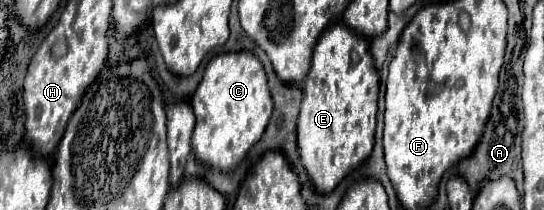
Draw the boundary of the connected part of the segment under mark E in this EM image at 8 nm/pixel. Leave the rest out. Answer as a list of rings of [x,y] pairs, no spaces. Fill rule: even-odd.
[[[337,23],[323,31],[315,51],[311,71],[305,79],[303,87],[303,103],[297,121],[297,147],[301,155],[301,163],[313,181],[317,193],[331,193],[337,183],[355,167],[367,161],[375,145],[375,117],[377,117],[377,93],[379,93],[379,75],[373,65],[373,57],[369,53],[369,43],[361,39],[355,31],[349,31],[343,23]],[[351,51],[361,55],[357,65],[351,65]]]

